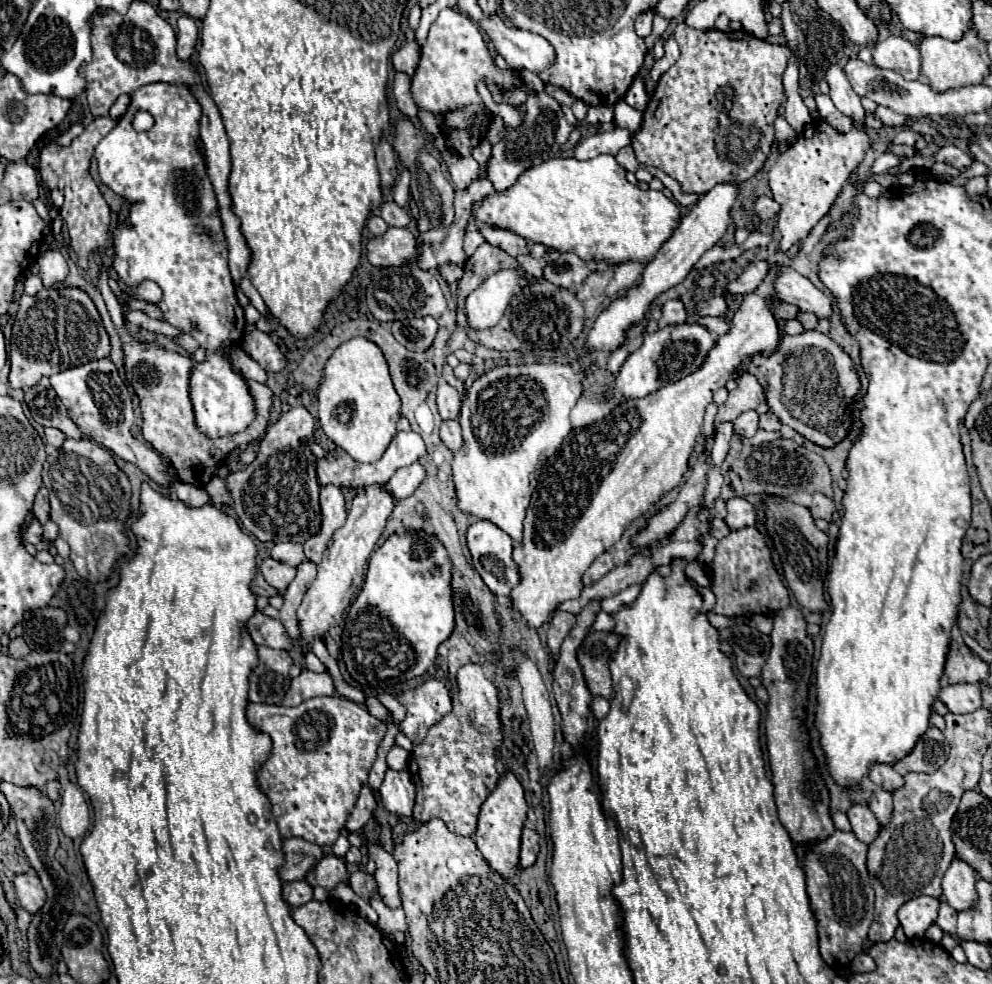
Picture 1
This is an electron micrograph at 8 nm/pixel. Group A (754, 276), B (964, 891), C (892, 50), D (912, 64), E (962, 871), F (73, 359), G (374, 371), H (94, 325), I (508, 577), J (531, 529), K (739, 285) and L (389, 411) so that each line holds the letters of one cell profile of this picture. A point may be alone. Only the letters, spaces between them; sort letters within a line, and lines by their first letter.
A K
B E
C D
F H
G L
I
J

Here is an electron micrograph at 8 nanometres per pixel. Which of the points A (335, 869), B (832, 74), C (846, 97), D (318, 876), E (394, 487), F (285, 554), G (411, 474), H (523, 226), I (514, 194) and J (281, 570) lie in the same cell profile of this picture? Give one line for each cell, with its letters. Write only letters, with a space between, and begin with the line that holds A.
A D
B C
E G
F
H I
J

